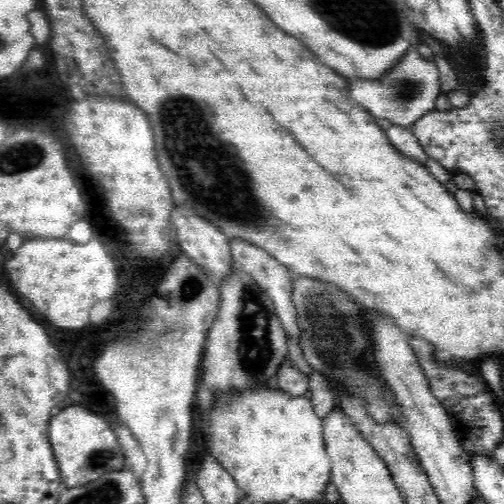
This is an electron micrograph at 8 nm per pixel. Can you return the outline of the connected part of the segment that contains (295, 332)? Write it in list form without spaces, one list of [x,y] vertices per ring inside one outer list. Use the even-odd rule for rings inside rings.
[[[229,238],[229,245],[233,256],[233,262],[237,267],[245,270],[256,284],[263,290],[268,297],[272,299],[274,303],[274,309],[276,309],[276,315],[282,323],[282,328],[286,332],[286,336],[290,335],[293,338],[299,338],[301,332],[297,325],[296,309],[292,302],[292,271],[284,266],[281,262],[278,262],[266,249],[252,244],[244,239],[240,238]]]

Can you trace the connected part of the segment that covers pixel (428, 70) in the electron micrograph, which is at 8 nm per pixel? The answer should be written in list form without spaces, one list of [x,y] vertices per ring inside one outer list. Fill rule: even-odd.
[[[412,48],[412,52],[408,52],[395,65],[381,81],[362,80],[362,82],[354,82],[352,86],[352,98],[356,102],[360,102],[364,108],[370,108],[368,112],[378,116],[378,118],[386,118],[390,120],[392,125],[400,125],[404,127],[412,126],[416,119],[423,114],[436,110],[436,98],[440,96],[440,72],[433,61],[422,60],[422,57],[416,48]]]

